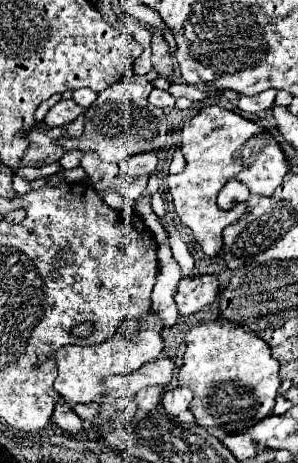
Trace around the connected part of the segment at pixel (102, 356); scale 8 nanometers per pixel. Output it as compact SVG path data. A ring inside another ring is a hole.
M149 311L145 315L141 315L139 323L143 319L149 319L149 325L145 331L135 333L133 337L123 337L117 335L109 341L91 345L91 347L81 347L81 345L69 345L69 347L61 347L53 357L57 361L57 379L55 379L55 391L67 401L67 403L93 403L99 401L103 397L103 385L101 379L107 375L127 375L133 373L135 369L139 369L141 365L155 361L157 355L163 351L163 339L161 339L161 329L163 329L163 321L155 311Z

